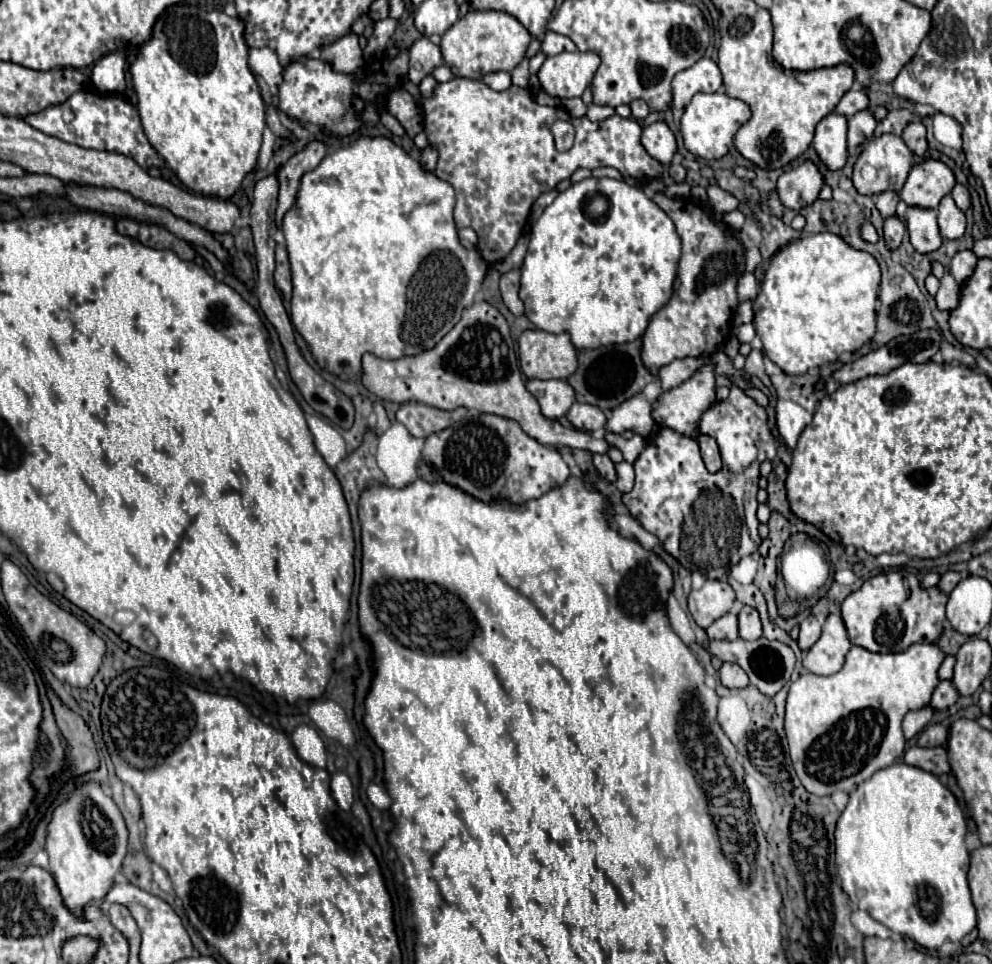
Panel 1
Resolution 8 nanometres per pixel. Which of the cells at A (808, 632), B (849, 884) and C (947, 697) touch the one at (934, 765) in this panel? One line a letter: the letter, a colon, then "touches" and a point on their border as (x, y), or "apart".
A: apart
B: touches (920, 768)
C: apart

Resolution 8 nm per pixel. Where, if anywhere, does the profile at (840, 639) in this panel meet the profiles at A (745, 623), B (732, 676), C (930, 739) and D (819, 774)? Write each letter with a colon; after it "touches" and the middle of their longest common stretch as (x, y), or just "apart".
A: apart
B: apart
C: apart
D: touches (833, 673)

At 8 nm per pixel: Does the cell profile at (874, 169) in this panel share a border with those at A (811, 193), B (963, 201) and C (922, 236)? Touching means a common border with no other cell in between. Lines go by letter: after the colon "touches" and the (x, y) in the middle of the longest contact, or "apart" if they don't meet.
A: apart
B: apart
C: apart

